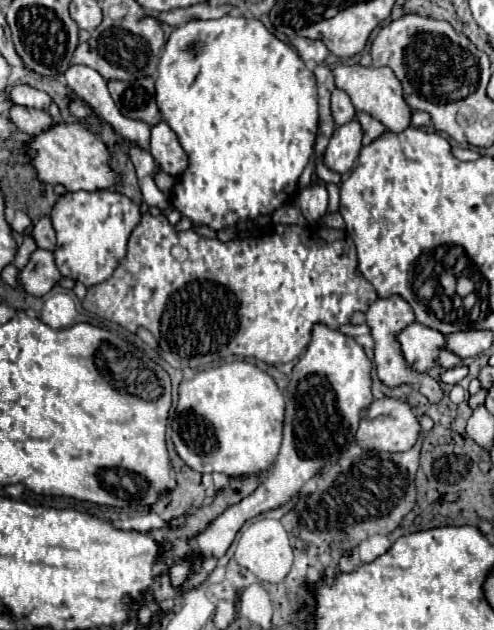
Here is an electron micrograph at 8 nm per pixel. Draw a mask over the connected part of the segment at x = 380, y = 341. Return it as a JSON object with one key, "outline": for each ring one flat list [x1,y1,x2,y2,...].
{"outline":[[389,296,389,298,377,298,369,310,367,310,367,324,371,326,371,334,375,338,375,366,377,366,377,374,379,378,387,384,387,386,399,386,399,384,405,384,405,382,411,382,411,384,419,384,419,390,429,398,431,404,439,404,443,400,443,388,441,388,441,382,433,380,431,376,427,374,419,374,415,370,411,370,403,356,401,356,401,350,399,350,399,344,395,342,395,334,405,328,407,324,411,324,415,320,415,314,413,314,413,308,409,306,409,302,405,302,405,298,401,296]]}

